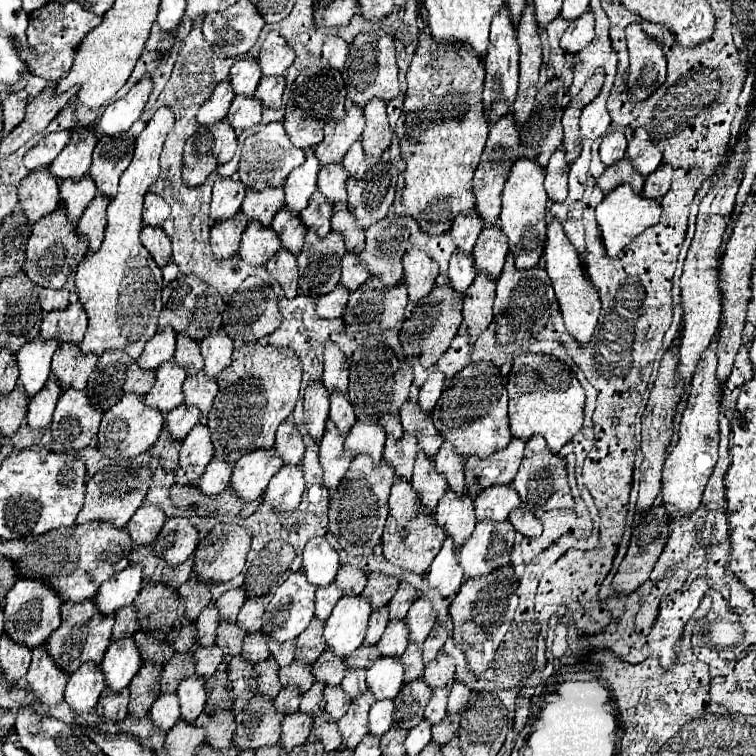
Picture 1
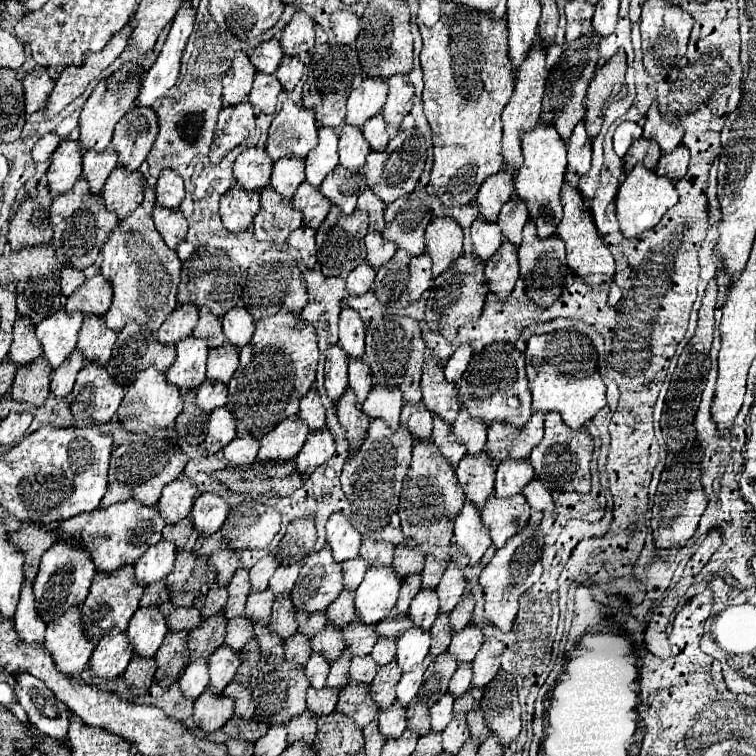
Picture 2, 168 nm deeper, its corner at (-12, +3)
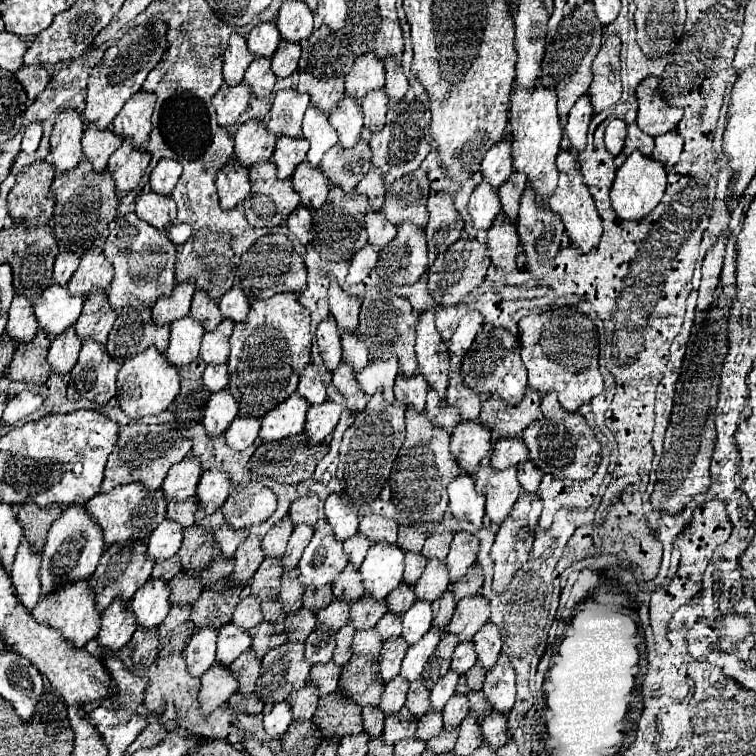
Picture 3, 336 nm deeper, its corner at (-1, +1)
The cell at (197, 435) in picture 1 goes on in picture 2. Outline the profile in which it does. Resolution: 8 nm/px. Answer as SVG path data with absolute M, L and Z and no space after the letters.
M218 407L216 411L212 411L208 417L208 433L202 443L206 453L214 455L222 451L234 437L236 437L236 431L234 431L230 411L226 407Z

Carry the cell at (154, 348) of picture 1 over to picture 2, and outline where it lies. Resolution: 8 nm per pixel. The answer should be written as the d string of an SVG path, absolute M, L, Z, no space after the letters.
M192 305L178 307L176 311L172 311L172 315L168 315L166 323L158 329L158 333L156 333L158 343L176 345L180 339L186 339L188 335L192 335L196 321L198 321L196 307L192 307Z

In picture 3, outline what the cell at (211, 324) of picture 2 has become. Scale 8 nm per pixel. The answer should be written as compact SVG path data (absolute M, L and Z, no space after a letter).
M197 289L193 295L191 313L193 313L193 317L197 317L205 325L205 329L215 329L223 319L217 301L211 299L209 293L203 289Z

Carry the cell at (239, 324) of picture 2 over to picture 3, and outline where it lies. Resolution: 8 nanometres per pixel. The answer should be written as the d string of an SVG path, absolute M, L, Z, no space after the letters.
M233 285L233 287L221 297L219 307L221 307L223 317L233 319L235 323L243 321L243 317L249 313L249 301L247 301L247 297L243 295L243 289L241 289L239 285Z

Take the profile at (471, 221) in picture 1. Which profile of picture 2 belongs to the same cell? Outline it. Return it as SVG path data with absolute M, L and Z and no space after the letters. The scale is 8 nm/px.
M502 169L496 175L492 175L492 179L486 179L486 183L482 183L476 197L476 205L478 205L478 215L486 223L496 223L502 205L512 195L512 181L514 179L508 179L508 171Z

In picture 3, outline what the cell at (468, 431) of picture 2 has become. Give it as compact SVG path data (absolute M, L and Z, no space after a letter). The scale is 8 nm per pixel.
M459 369L449 373L447 401L449 401L449 405L453 405L453 407L457 407L461 411L461 417L479 417L481 395L463 385L463 377L461 377Z

